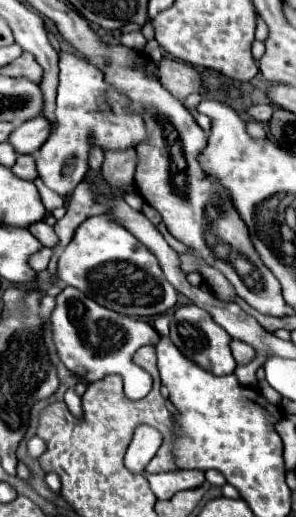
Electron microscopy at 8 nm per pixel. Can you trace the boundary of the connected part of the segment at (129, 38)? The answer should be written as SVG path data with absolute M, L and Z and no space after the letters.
M123 32L121 34L121 44L135 50L135 52L141 52L145 48L147 40L145 40L145 36L141 32Z

